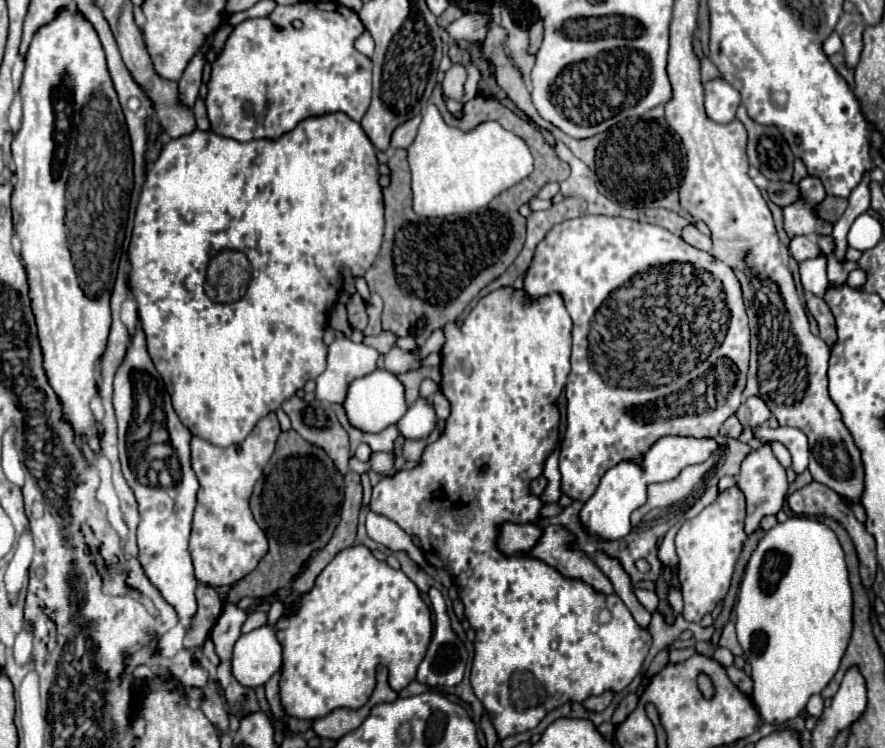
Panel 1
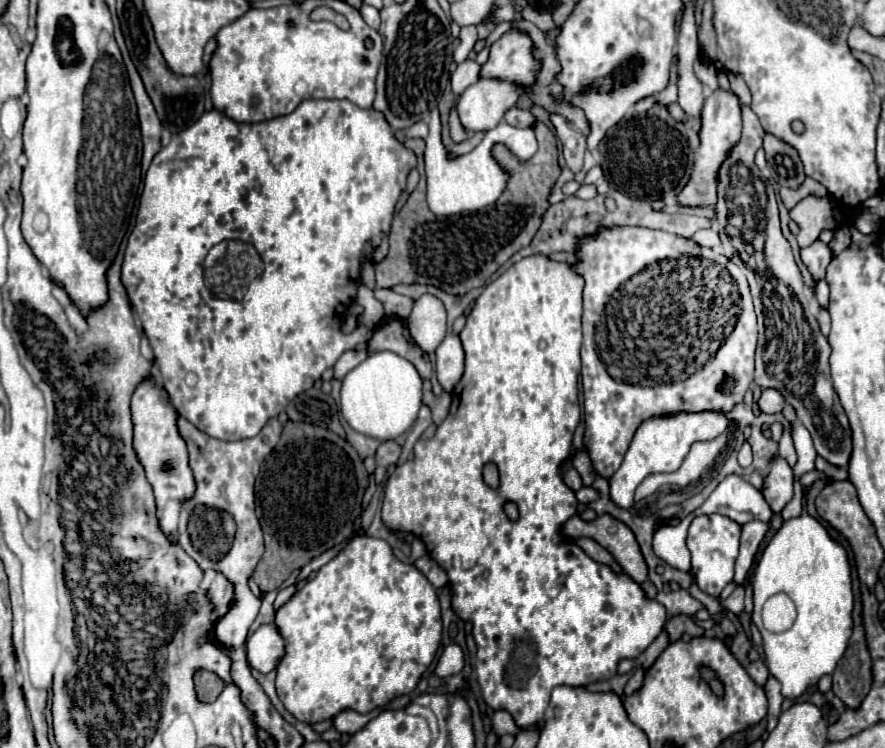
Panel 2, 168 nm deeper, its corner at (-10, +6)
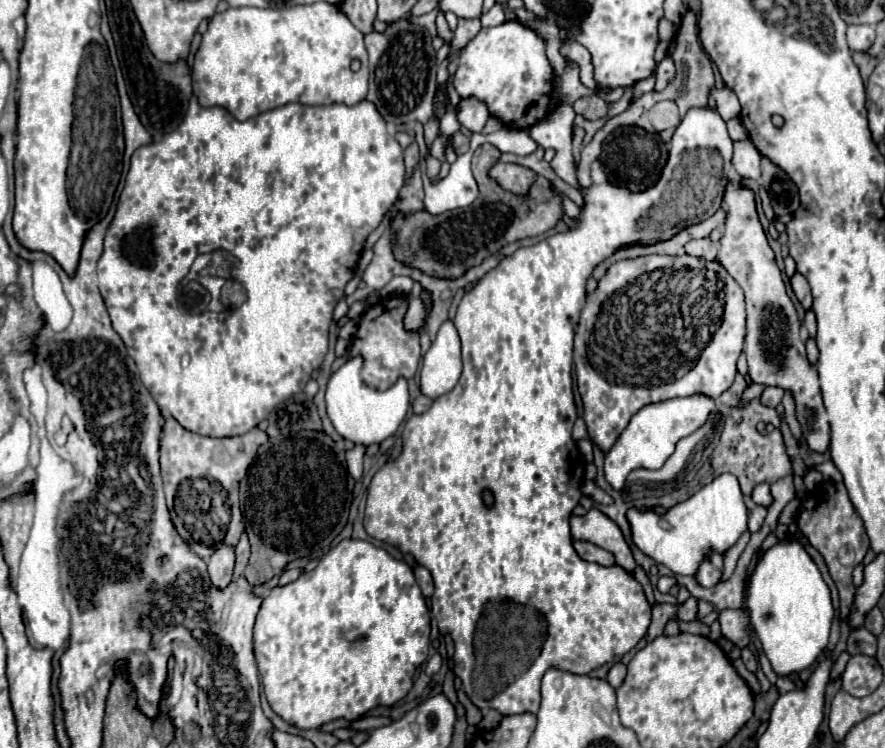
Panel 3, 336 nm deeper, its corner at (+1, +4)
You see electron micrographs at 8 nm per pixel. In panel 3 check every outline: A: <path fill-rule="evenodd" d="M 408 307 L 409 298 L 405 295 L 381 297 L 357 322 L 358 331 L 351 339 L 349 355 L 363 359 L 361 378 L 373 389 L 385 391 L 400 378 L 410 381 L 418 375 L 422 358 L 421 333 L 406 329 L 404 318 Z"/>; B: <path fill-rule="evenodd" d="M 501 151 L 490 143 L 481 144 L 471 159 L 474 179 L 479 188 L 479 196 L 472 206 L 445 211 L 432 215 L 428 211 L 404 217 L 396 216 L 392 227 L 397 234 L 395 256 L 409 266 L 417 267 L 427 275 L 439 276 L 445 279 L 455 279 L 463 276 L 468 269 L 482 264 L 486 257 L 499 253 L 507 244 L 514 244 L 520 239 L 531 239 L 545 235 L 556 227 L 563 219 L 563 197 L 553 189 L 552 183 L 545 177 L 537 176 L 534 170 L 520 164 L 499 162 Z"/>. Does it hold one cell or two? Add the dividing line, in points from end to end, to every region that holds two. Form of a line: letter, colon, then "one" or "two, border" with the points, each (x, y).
A: one
B: two, border (498, 162), (487, 171), (487, 174), (505, 190), (514, 194), (525, 195), (537, 176)

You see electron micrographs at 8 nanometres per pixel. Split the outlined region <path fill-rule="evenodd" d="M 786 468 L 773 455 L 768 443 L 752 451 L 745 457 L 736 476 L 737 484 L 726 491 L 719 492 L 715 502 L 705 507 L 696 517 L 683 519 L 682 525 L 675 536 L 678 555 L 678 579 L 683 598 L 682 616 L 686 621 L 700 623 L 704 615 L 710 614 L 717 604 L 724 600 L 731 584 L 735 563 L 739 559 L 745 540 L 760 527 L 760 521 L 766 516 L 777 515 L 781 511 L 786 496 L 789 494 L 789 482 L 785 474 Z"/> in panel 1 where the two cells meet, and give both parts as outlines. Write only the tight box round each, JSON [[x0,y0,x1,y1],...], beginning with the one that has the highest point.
[[736,443,789,535],[675,484,748,623]]

